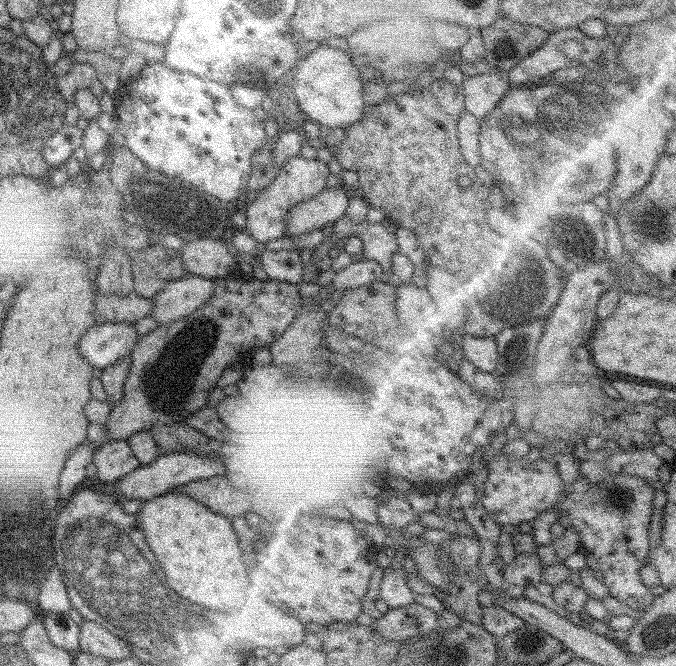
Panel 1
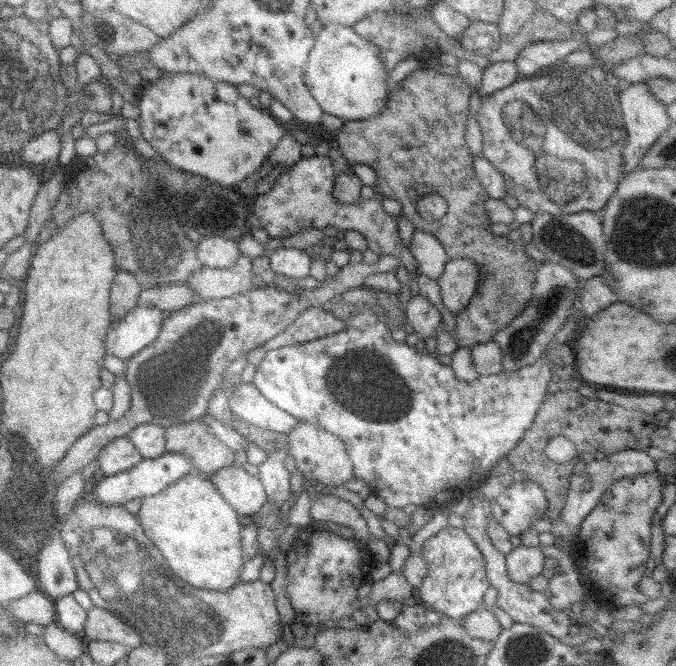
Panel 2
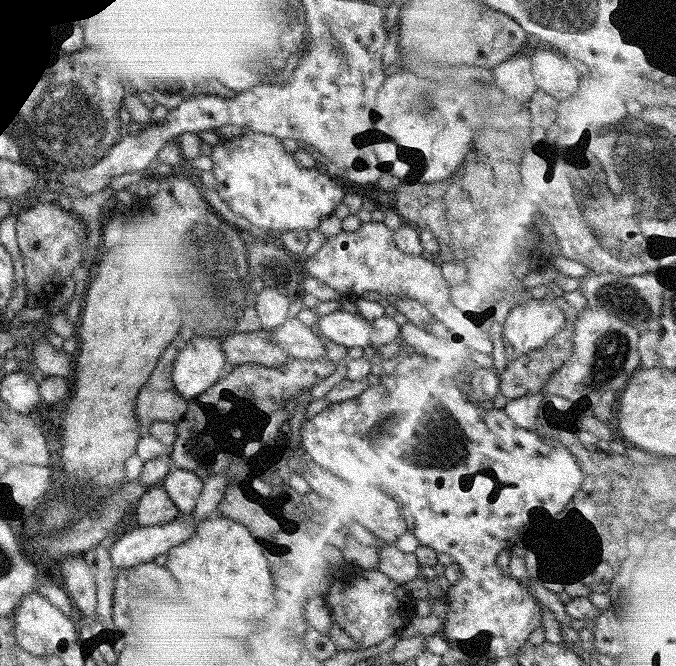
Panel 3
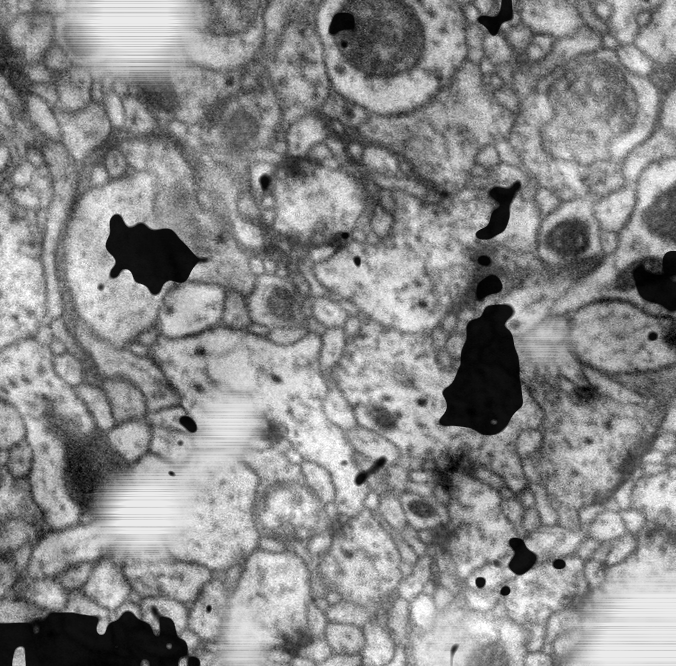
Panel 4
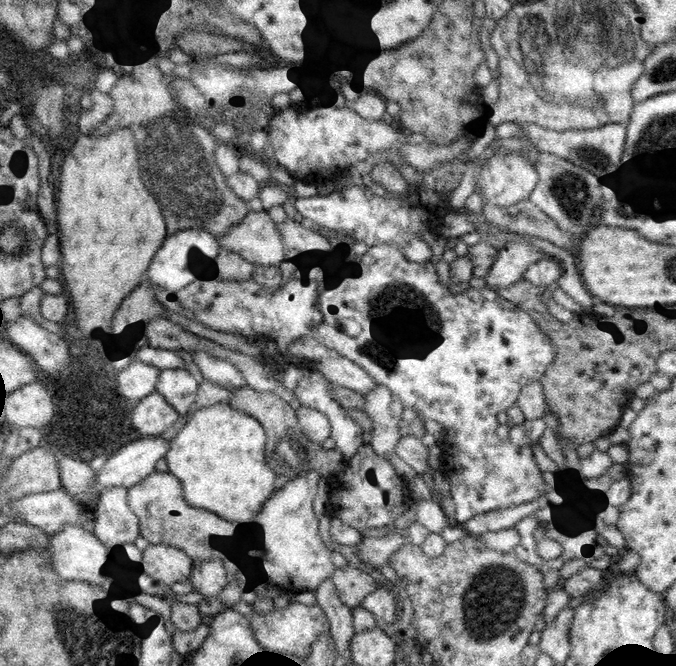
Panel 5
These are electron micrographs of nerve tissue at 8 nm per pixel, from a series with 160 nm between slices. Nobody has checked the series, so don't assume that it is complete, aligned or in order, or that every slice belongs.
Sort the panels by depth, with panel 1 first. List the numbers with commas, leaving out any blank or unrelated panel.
1, 2, 3, 5, 4

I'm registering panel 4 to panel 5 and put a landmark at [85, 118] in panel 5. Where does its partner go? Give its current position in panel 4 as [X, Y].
[87, 174]

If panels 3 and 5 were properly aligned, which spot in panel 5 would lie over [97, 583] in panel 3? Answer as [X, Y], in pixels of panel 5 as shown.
[106, 494]

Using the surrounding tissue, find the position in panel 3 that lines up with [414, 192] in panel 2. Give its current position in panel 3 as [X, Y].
[470, 260]

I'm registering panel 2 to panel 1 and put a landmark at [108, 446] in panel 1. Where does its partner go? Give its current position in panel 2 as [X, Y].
[114, 438]

